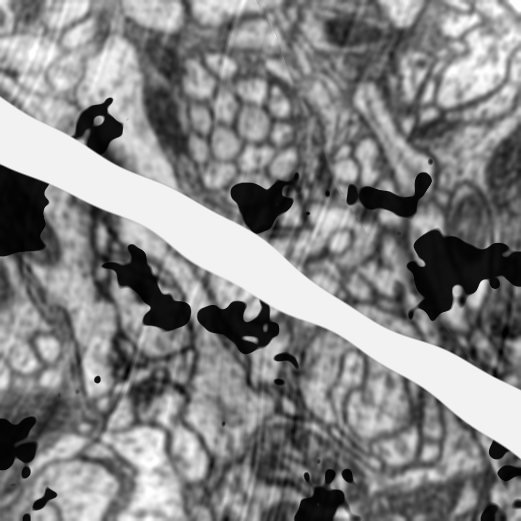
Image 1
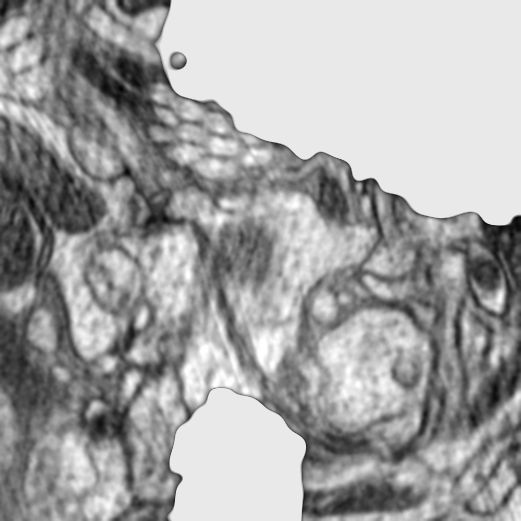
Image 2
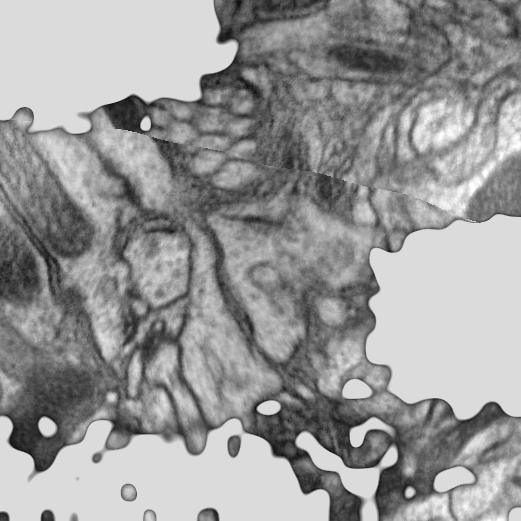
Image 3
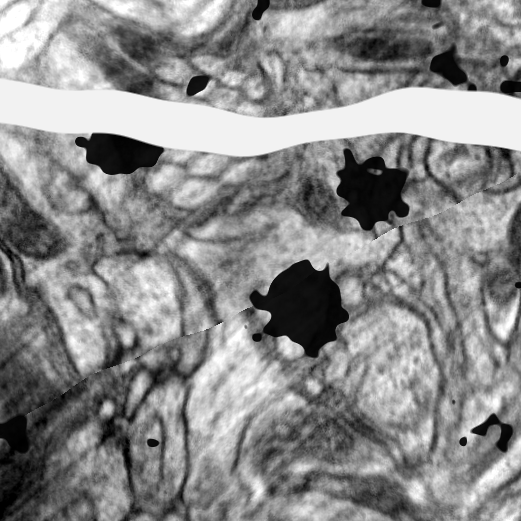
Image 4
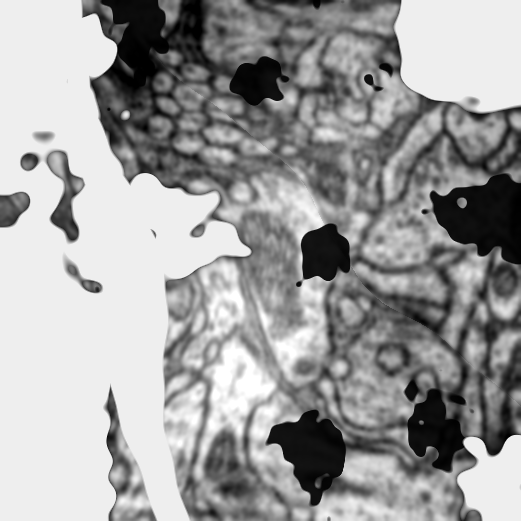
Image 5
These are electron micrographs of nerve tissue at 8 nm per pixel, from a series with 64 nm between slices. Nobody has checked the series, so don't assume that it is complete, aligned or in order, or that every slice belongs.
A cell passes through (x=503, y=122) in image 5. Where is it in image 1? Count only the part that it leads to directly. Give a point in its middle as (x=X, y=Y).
(x=471, y=78)

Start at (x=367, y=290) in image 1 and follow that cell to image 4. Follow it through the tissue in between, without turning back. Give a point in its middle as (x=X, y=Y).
(x=403, y=292)

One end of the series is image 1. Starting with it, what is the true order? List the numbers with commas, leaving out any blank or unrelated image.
1, 3, 4, 2, 5

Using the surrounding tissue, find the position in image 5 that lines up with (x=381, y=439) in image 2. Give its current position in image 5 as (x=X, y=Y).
(x=401, y=440)

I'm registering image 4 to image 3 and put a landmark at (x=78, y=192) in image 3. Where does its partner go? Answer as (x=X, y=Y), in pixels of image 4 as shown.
(x=40, y=203)

